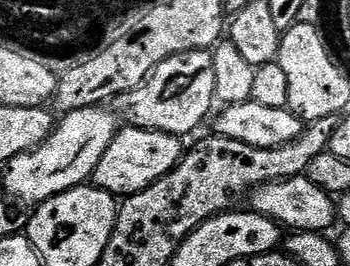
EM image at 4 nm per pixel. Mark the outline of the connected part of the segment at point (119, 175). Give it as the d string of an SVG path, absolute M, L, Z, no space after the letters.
M133 125L123 126L116 133L112 145L108 145L104 157L100 157L100 165L96 165L92 176L93 186L107 191L115 197L135 195L148 189L160 177L172 173L184 154L183 140L172 133L149 131Z

